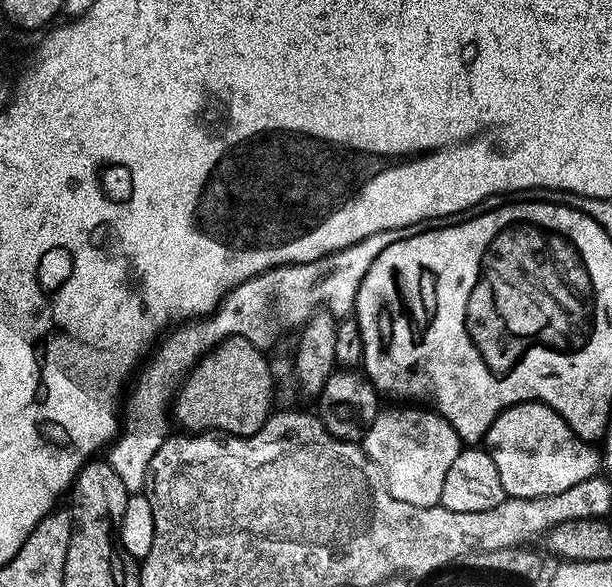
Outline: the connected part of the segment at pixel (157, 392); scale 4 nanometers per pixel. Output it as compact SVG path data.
M412 227L371 233L371 237L363 237L363 241L355 241L355 245L333 251L310 263L272 267L270 271L251 277L228 291L213 314L166 330L160 342L152 348L153 356L150 359L148 356L136 372L123 399L123 418L119 430L107 447L107 461L111 469L119 473L126 489L130 493L145 491L145 477L149 472L151 457L171 434L171 404L177 389L182 379L208 351L233 335L241 335L259 348L268 348L269 338L273 335L273 315L292 329L300 328L319 309L328 311L334 317L352 316L359 285L371 267L371 261L375 261L375 257L379 257L387 245L395 245L395 241L403 241L414 233Z

